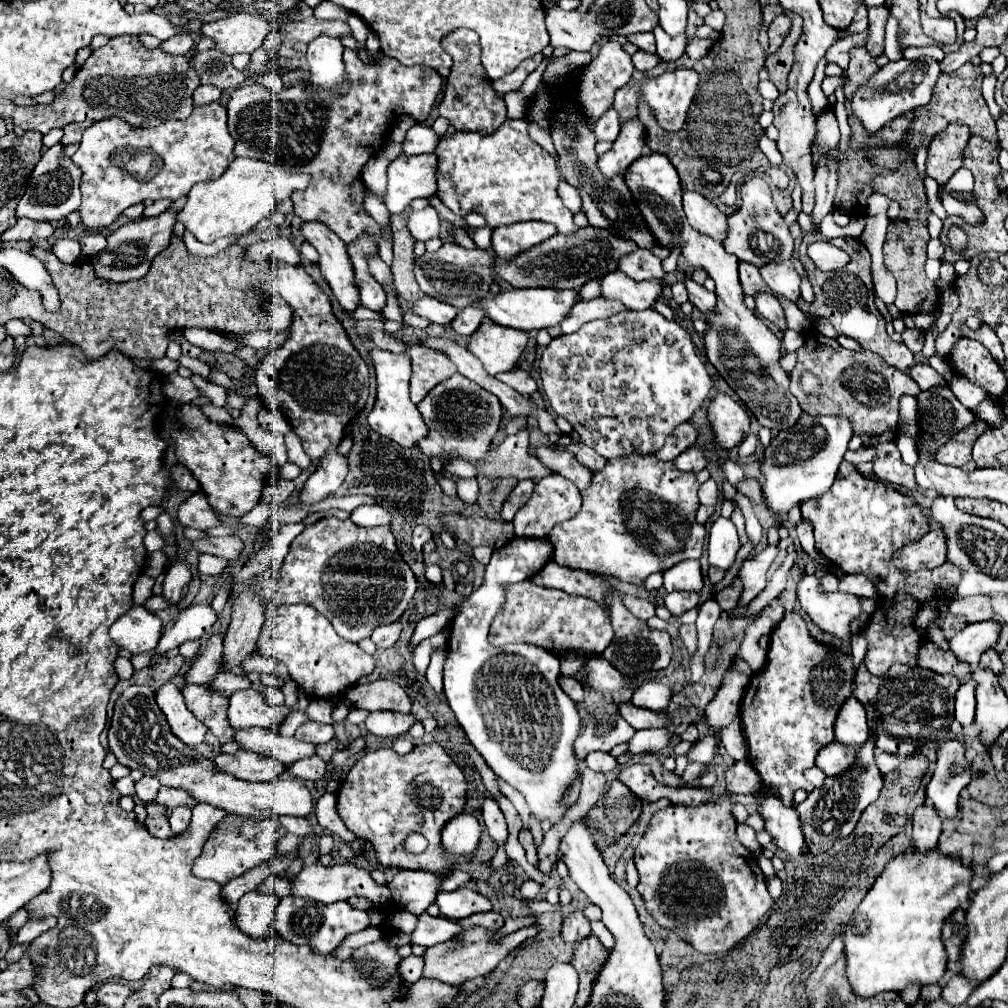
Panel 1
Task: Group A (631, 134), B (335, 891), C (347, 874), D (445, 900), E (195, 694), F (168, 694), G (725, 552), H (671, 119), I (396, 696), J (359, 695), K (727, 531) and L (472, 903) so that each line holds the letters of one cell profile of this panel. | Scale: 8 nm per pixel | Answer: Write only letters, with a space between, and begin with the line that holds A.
A
B C
D L
E
F
G K
H
I J

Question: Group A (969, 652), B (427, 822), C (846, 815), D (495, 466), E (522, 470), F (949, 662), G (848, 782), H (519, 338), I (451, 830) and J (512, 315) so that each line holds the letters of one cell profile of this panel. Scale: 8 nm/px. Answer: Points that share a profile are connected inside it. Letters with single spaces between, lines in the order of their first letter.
A
B
C G
D E
F
H
I
J

